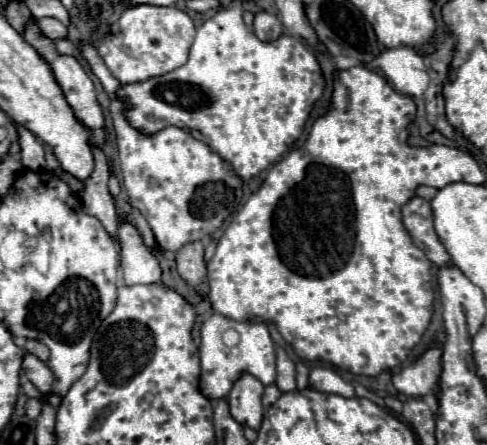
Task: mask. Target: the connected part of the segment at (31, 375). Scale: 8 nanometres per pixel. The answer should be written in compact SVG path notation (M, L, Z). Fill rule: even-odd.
M26 355L24 363L22 363L22 371L24 375L42 391L42 393L50 393L52 391L52 383L54 383L54 373L50 371L50 367L44 361L38 361L38 357L34 355Z

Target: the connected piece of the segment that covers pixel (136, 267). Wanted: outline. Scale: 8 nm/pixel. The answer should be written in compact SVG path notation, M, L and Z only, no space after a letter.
M122 223L118 229L120 241L120 269L126 285L148 285L160 281L160 265L152 251L142 243L134 225Z

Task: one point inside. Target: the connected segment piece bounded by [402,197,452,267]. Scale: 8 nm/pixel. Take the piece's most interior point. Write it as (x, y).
(418, 218)

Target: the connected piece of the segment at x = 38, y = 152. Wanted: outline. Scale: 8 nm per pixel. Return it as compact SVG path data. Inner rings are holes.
M18 127L20 131L20 157L22 165L26 169L44 169L44 147L38 143L38 139L24 127Z

